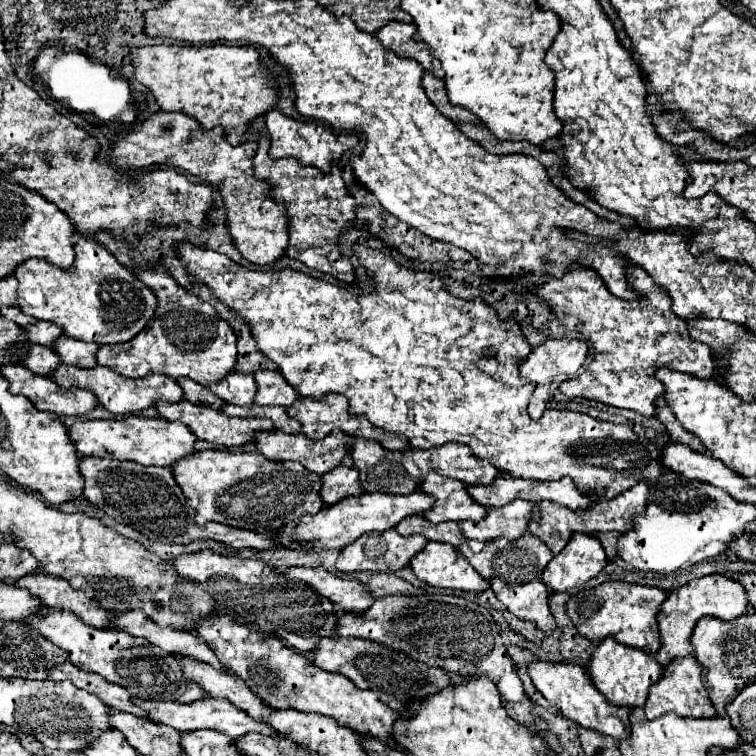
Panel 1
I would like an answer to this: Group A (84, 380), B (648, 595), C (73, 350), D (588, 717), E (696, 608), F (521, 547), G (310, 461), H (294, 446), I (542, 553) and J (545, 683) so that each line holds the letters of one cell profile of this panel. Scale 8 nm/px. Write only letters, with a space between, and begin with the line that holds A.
A
B
C
D J
E
F I
G H

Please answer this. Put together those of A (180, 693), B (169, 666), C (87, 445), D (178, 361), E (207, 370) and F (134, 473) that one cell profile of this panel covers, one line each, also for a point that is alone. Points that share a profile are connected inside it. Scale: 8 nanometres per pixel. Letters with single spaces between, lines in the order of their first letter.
A B
C
D E
F

